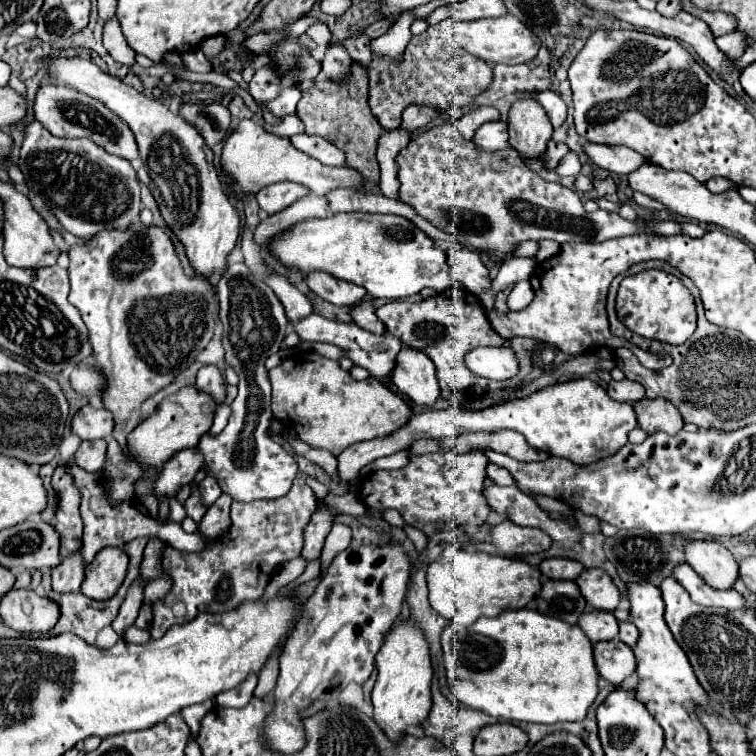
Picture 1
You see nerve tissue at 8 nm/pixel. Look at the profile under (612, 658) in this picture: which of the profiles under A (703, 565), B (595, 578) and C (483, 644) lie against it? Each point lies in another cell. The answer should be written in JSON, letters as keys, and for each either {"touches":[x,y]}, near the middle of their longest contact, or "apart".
{"A":"apart","B":"apart","C":{"touches":[594,661]}}

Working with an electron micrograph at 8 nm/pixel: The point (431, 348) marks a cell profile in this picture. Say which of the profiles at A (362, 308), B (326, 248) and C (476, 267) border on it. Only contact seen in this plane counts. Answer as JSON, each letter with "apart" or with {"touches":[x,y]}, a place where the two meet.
{"A":{"touches":[379,318]},"B":{"touches":[395,299]},"C":{"touches":[470,291]}}

